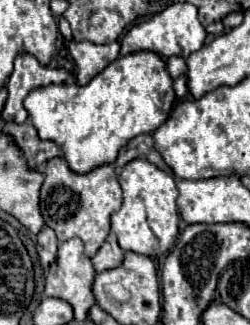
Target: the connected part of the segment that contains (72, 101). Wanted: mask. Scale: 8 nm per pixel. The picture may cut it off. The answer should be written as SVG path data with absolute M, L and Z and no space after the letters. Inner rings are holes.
M138 51L112 61L88 85L48 85L34 89L24 107L38 129L40 139L56 141L72 171L86 173L98 165L114 163L122 145L142 133L154 133L166 123L176 93L166 59L154 51Z

